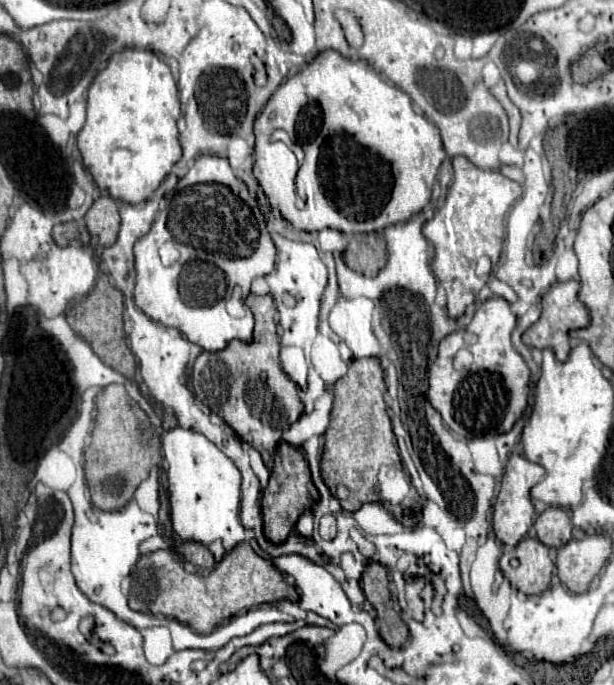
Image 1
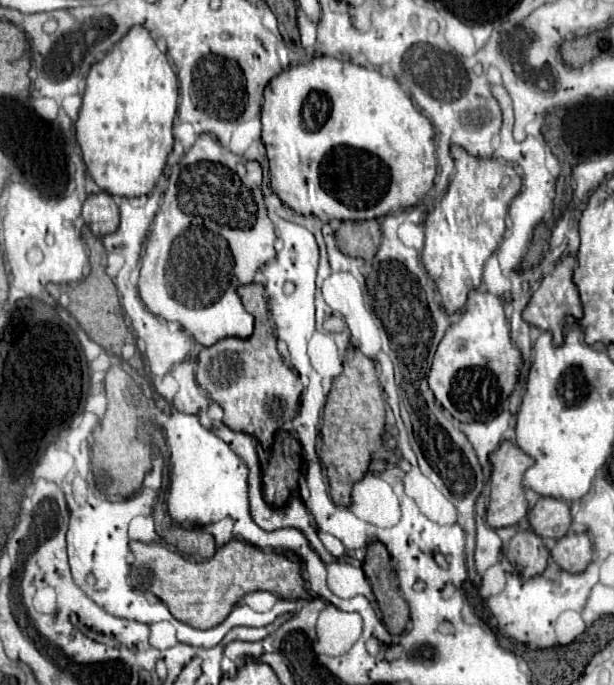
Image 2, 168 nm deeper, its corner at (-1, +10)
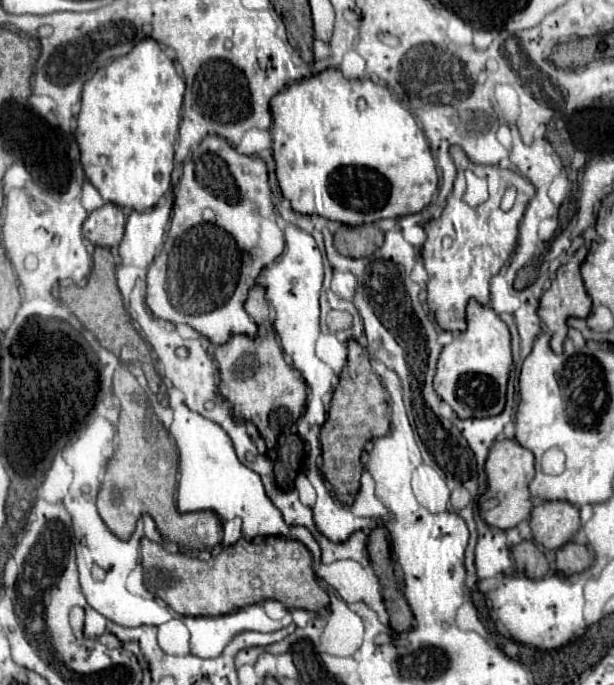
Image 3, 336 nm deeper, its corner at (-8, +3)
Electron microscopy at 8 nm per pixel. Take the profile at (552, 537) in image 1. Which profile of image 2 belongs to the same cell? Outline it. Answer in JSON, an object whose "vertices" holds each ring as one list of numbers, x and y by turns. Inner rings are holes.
{"vertices":[[541,497,529,513,529,523,539,537,561,539,571,527,569,503,555,497]]}

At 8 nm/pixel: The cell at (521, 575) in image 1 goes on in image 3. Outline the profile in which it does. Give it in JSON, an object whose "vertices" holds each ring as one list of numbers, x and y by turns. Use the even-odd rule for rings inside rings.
{"vertices":[[530,540,516,544,512,548,512,556,516,560,518,574,524,574,528,578,542,578,548,572,548,560,544,558,542,548]]}

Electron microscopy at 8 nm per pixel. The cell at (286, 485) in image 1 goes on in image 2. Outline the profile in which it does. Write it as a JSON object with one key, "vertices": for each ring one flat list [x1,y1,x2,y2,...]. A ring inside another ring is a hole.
{"vertices":[[277,431,273,455,263,473,263,499,271,507,283,507,299,487,303,451,301,443,287,431]]}

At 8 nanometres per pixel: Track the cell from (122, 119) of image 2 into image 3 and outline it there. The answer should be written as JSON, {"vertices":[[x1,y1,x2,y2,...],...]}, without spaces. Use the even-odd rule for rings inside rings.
{"vertices":[[146,38,138,42,126,56,112,60,106,68,98,68,84,84,82,108,78,114,76,142,80,148,80,162,90,184,100,192,104,202,130,206,136,212,152,208,170,188,170,174,174,168,174,142,178,134,184,80,176,74,174,62,164,54,162,46]]}

